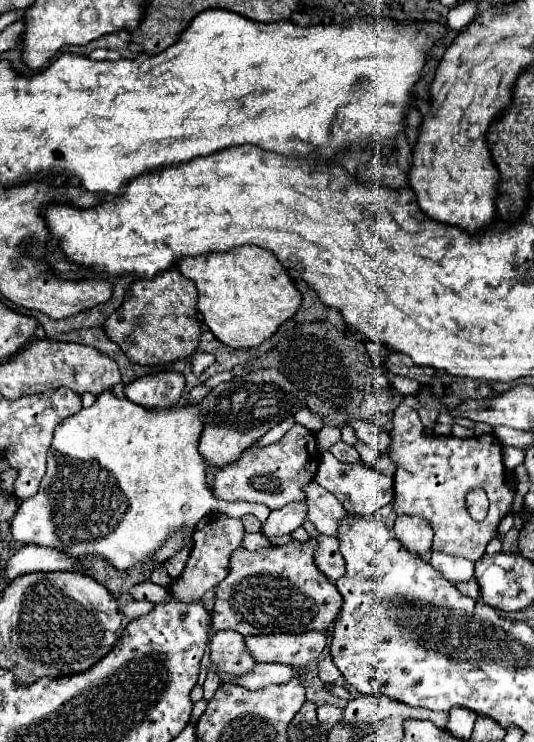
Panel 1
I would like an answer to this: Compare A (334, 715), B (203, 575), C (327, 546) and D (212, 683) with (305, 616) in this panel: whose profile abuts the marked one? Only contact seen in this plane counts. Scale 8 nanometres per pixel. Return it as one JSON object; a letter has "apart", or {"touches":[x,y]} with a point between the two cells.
{"A":"apart","B":{"touches":[228,567]},"C":{"touches":[319,568]},"D":"apart"}

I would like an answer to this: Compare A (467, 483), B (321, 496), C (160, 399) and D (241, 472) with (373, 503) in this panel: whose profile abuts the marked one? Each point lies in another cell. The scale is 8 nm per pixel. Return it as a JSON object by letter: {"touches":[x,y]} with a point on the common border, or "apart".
{"A":{"touches":[393,489]},"B":{"touches":[333,496]},"C":"apart","D":{"touches":[317,466]}}

